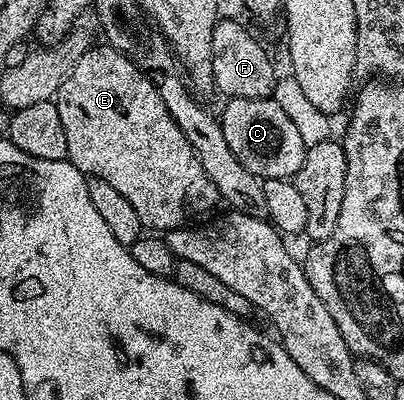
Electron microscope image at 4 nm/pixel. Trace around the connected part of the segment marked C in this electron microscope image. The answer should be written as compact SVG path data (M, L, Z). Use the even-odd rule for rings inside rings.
M230 98L225 103L220 111L220 123L232 154L240 158L240 166L244 166L244 170L252 170L252 174L262 180L288 180L294 177L300 166L304 166L307 146L295 123L275 100Z

